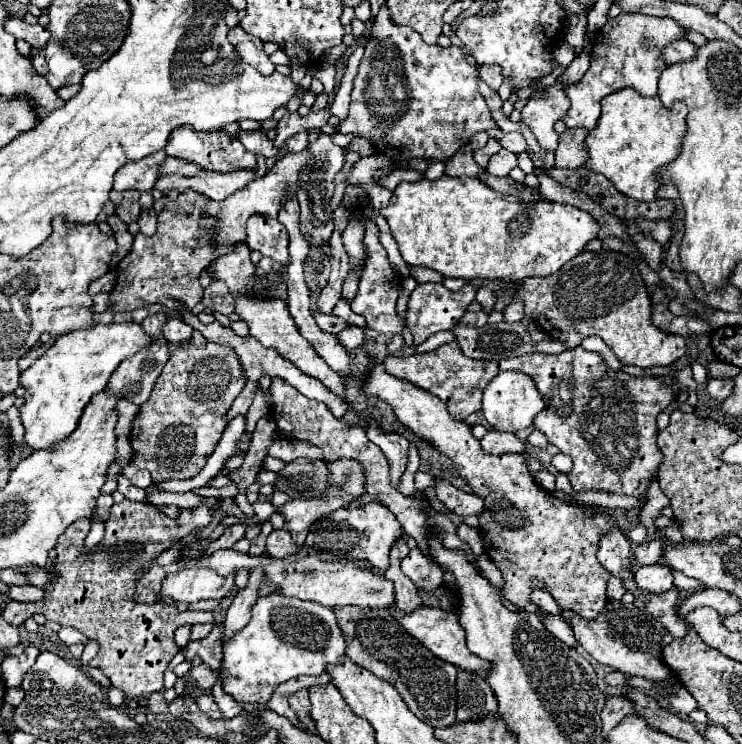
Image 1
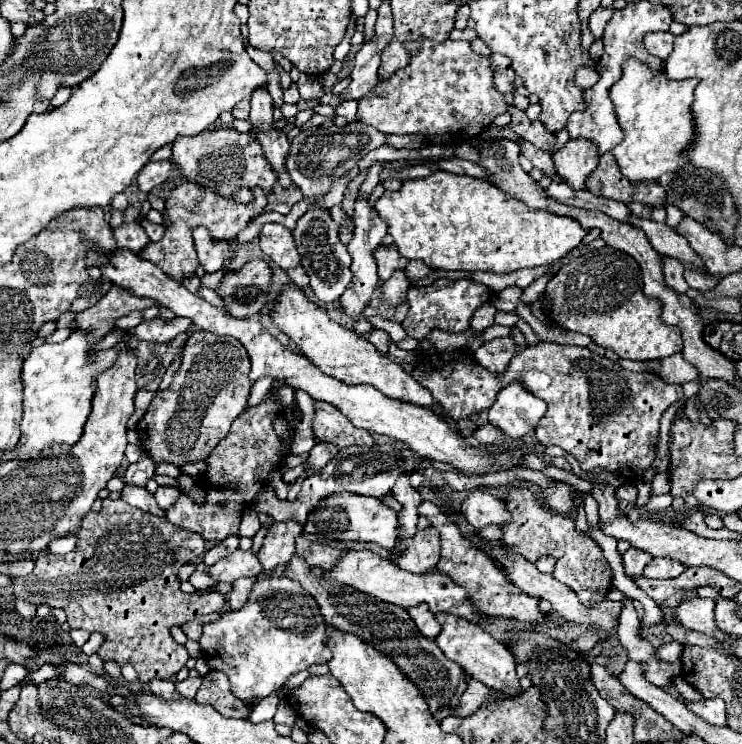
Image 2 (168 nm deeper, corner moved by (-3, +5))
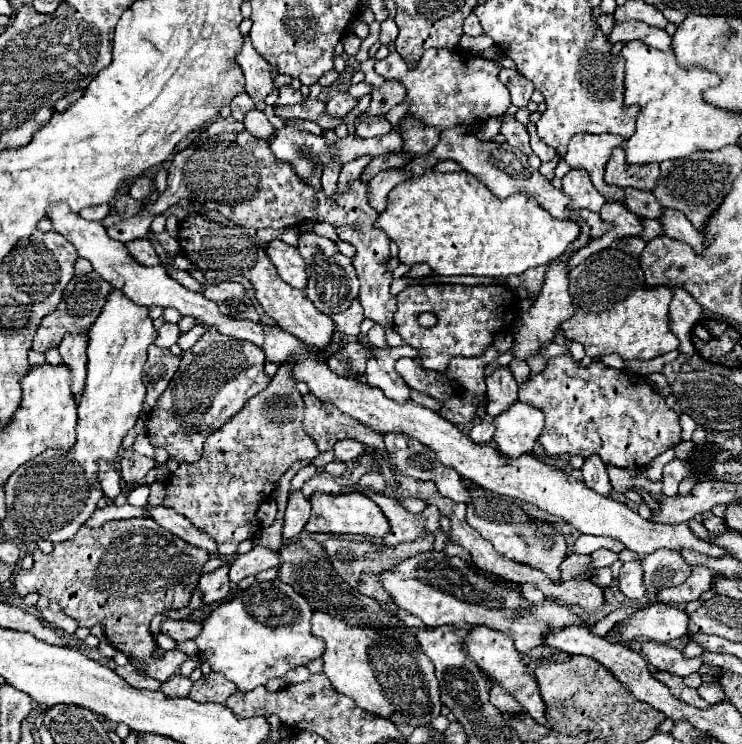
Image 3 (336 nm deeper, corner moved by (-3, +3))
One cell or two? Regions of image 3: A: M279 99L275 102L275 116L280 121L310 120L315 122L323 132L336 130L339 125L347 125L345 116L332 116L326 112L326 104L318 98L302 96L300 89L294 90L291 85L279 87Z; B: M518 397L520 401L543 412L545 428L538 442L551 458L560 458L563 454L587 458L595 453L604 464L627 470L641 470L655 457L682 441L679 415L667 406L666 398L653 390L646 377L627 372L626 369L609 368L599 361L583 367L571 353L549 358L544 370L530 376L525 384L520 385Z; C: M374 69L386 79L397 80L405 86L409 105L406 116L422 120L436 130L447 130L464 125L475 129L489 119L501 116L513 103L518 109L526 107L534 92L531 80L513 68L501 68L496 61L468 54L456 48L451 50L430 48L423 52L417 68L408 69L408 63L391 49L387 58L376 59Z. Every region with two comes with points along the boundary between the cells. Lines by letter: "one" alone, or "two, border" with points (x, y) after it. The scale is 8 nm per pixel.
A: two, border (304, 99), (294, 104), (278, 105), (275, 107)
B: one
C: two, border (502, 68), (497, 77), (509, 92), (511, 103)

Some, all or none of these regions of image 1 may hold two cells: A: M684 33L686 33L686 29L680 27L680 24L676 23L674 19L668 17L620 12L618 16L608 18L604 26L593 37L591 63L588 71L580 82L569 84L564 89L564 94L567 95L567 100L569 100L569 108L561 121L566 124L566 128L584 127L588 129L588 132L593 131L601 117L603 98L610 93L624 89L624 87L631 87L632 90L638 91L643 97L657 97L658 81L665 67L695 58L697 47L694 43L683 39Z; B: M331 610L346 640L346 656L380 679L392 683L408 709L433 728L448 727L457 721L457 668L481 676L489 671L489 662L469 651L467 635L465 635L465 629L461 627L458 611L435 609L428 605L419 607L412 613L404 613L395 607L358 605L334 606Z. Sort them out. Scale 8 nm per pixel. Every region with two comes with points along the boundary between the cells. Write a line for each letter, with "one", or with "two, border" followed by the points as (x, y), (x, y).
A: two, border (682, 39), (671, 40), (660, 52), (666, 66)
B: two, border (391, 608), (394, 617), (402, 627), (431, 652), (439, 658), (450, 662), (456, 668)

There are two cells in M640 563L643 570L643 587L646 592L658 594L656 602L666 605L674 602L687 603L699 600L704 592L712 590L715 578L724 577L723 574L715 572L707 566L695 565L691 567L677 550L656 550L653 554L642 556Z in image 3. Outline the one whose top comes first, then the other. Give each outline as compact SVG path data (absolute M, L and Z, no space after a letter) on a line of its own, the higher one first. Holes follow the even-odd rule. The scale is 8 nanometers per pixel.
M659 549L640 558L643 587L649 594L679 587L691 574L692 567L677 550Z
M695 565L692 567L689 578L679 587L666 588L666 591L658 592L656 602L670 605L674 602L687 603L699 600L704 592L712 590L713 582L718 577L724 576L707 566Z

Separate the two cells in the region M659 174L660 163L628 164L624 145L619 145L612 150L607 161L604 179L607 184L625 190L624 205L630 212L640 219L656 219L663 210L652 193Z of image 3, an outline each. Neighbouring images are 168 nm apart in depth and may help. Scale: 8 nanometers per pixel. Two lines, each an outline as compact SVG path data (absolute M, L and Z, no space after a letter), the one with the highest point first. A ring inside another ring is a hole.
M624 145L612 150L607 161L604 179L607 184L630 187L636 190L653 191L660 174L660 163L628 164Z
M630 187L624 188L624 190L624 205L630 212L640 216L640 219L656 219L662 212L663 206L655 199L652 191L636 190Z

